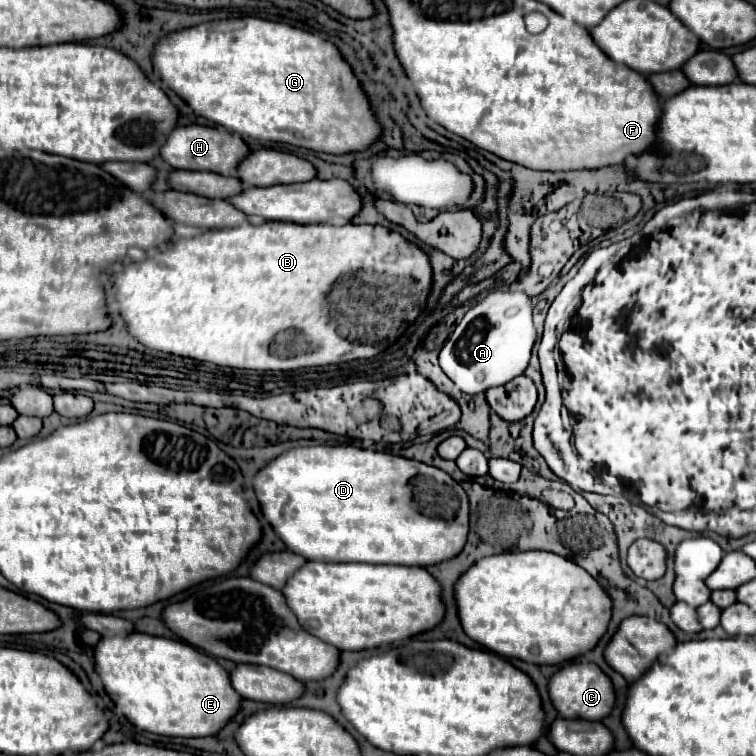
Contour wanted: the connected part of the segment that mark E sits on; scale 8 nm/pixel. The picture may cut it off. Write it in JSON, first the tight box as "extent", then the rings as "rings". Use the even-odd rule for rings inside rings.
{"extent":[94,633,242,737],"rings":[[[128,633],[120,637],[102,637],[94,647],[94,671],[124,717],[148,733],[166,737],[206,737],[214,735],[238,711],[242,697],[232,689],[226,671],[206,653],[188,647],[182,641],[154,637],[146,633]]]}

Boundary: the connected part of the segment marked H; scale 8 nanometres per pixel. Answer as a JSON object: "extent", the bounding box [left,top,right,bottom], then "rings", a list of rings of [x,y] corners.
{"extent":[160,125,248,175],"rings":[[[188,125],[176,127],[166,143],[160,149],[160,157],[174,169],[192,169],[192,171],[216,171],[220,175],[234,175],[234,167],[244,159],[248,153],[246,143],[238,137],[228,133],[222,127],[202,127],[202,125]]]}

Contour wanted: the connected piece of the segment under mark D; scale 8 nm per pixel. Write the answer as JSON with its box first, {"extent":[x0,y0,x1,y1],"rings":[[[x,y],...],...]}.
{"extent":[254,447,468,567],"rings":[[[296,447],[296,449],[280,453],[276,459],[272,459],[266,467],[262,467],[256,473],[256,477],[254,477],[254,495],[256,495],[256,501],[260,503],[262,515],[272,525],[276,535],[284,541],[284,545],[292,553],[296,553],[296,555],[300,555],[300,557],[304,557],[308,561],[334,561],[334,563],[362,561],[362,563],[394,563],[394,565],[426,567],[426,565],[436,565],[436,563],[440,563],[440,561],[444,561],[448,557],[458,555],[458,551],[464,547],[466,535],[468,535],[468,511],[462,509],[458,513],[458,519],[430,519],[430,517],[424,517],[422,513],[418,513],[410,505],[410,497],[406,493],[406,483],[414,475],[418,475],[420,471],[422,471],[422,465],[418,461],[396,457],[396,455],[390,455],[390,453],[370,451],[370,449],[358,449],[358,447]]]}

